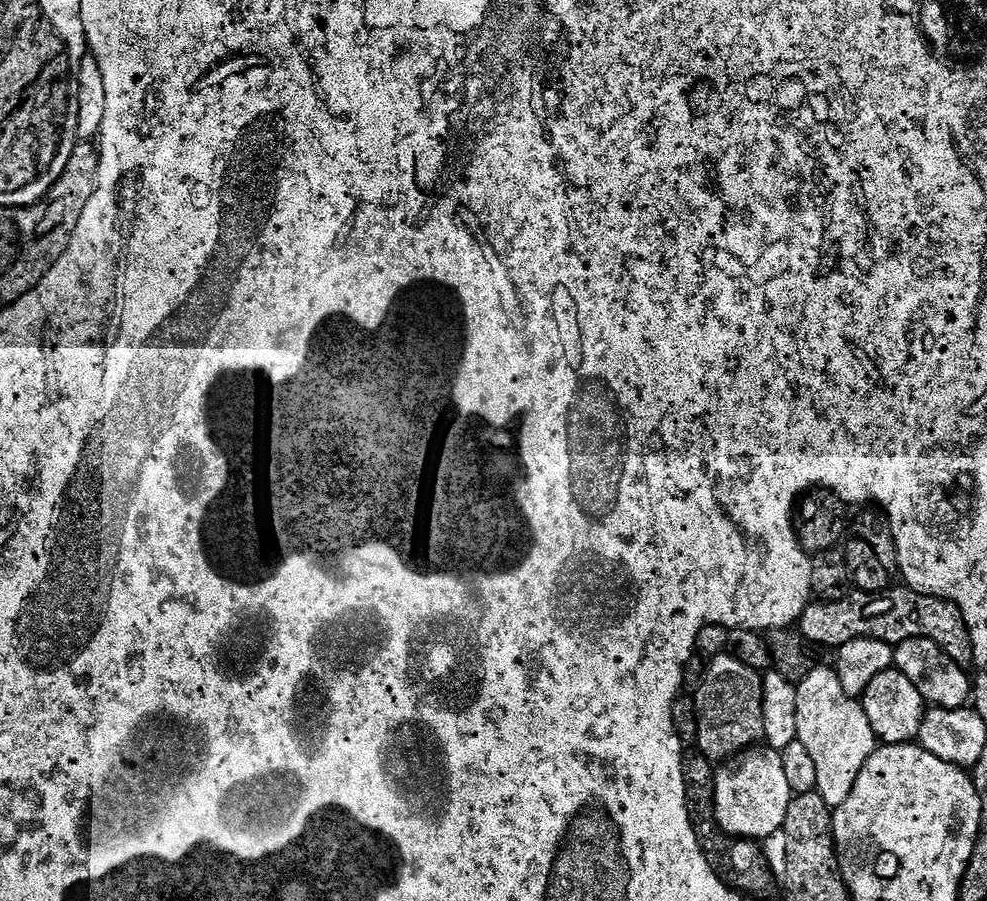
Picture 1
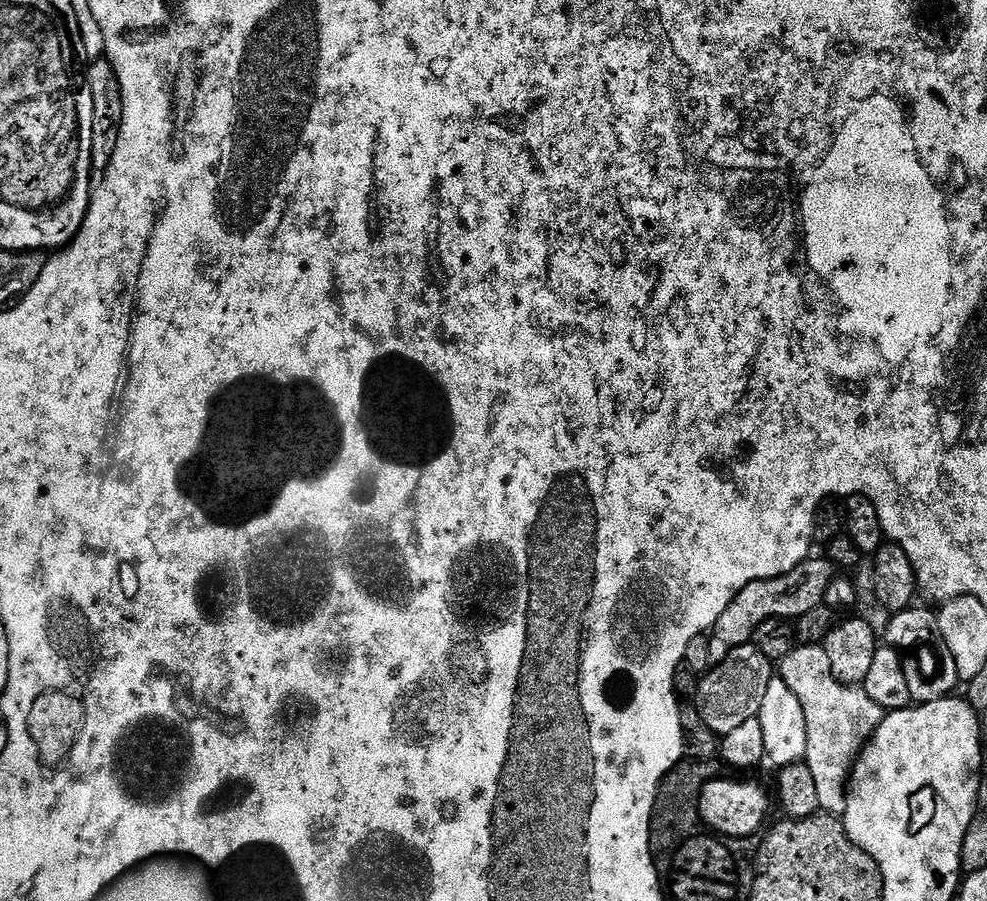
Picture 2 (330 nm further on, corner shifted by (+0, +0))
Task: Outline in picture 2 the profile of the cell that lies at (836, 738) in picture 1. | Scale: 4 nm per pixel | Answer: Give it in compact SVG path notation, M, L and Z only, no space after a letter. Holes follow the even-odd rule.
M840 684L840 700L838 706L846 706L846 714L852 718L844 718L842 712L834 710L834 706L826 706L826 698L804 698L806 706L802 706L802 714L806 714L806 738L808 739L808 754L806 765L814 776L818 788L819 811L829 812L836 818L843 817L848 805L850 777L855 769L856 761L860 759L866 745L881 731L880 716L882 710L873 702L869 693L864 690L855 690L846 684ZM862 691L862 692L860 692ZM836 728L838 732L830 732ZM880 728L880 729L879 729Z

